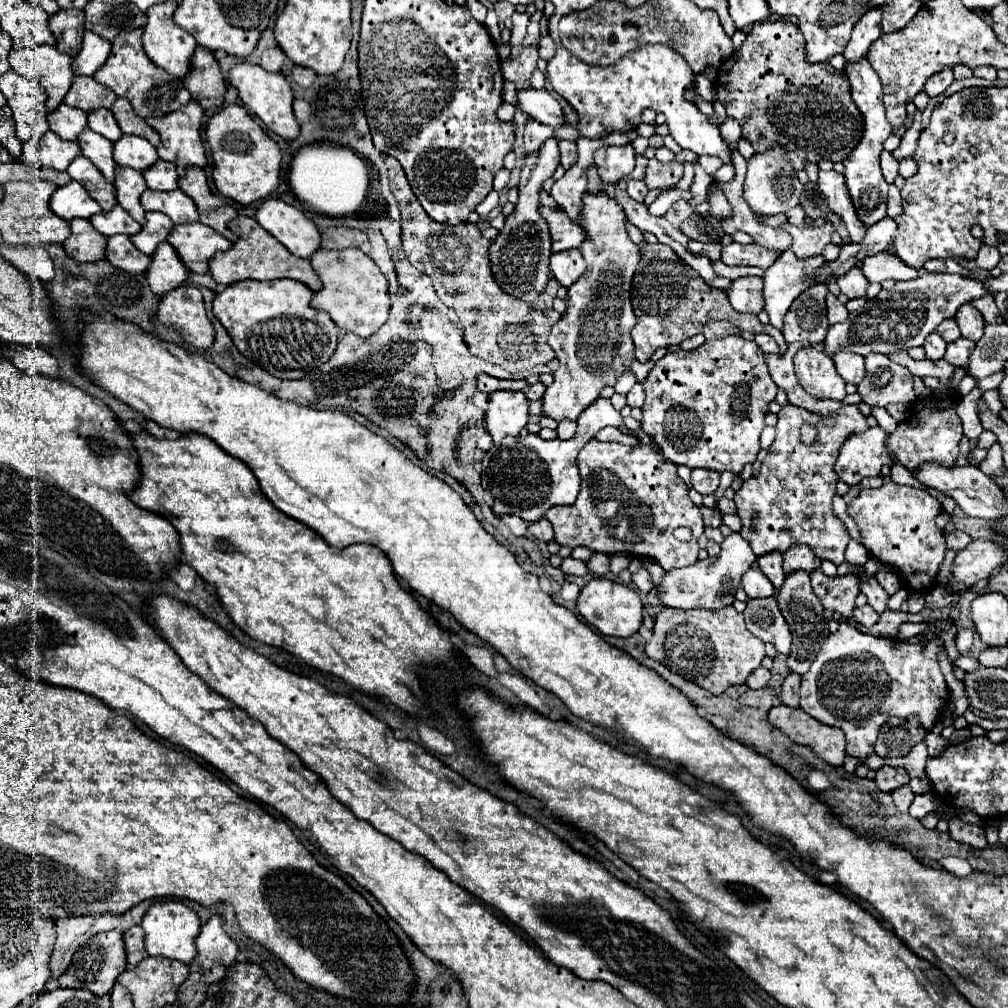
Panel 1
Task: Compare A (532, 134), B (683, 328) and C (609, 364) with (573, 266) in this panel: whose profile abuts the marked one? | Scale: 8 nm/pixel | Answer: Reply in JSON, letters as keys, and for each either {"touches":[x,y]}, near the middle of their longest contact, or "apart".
{"A":"apart","B":"apart","C":{"touches":[585,267]}}

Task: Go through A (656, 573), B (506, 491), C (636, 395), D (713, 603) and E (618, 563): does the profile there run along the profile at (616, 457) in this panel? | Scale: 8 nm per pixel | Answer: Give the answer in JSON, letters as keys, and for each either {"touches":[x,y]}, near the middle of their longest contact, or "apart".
{"A":{"touches":[656,562]},"B":{"touches":[580,481]},"C":"apart","D":{"touches":[682,567]},"E":{"touches":[622,552]}}

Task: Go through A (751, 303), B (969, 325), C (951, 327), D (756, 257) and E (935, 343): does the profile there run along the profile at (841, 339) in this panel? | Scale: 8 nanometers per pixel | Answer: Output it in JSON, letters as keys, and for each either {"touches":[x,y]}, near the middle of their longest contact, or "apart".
{"A":"apart","B":{"touches":[960,307]},"C":{"touches":[942,321]},"D":"apart","E":{"touches":[926,337]}}

